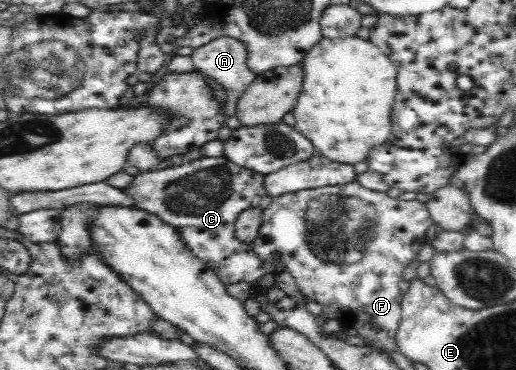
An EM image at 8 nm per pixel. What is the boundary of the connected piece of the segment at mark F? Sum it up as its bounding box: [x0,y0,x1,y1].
[252,180,434,352]

